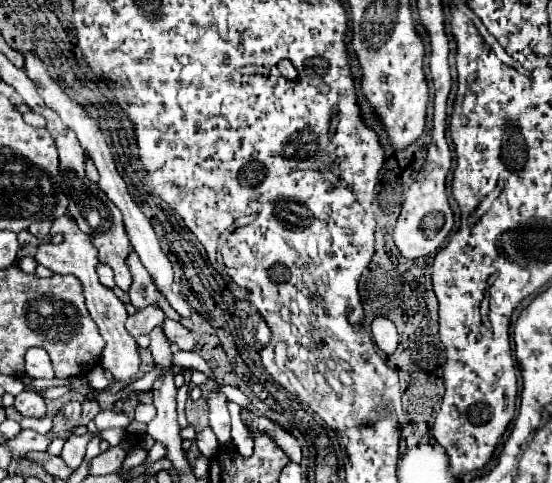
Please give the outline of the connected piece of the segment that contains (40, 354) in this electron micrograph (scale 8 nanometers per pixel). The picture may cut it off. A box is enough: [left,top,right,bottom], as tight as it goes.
[26,347,54,379]

